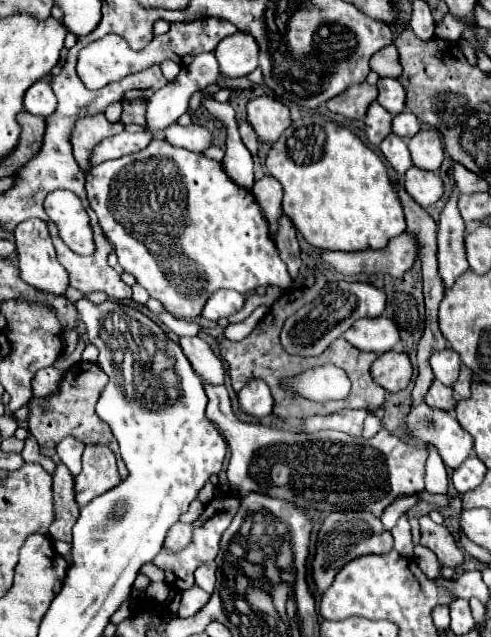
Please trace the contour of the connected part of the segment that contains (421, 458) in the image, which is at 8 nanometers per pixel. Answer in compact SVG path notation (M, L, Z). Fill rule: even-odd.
M206 385L208 407L206 415L222 431L230 447L228 461L228 481L232 495L244 499L244 495L260 493L276 499L284 499L304 511L368 511L376 517L398 497L416 495L424 489L424 463L428 451L424 447L414 447L398 437L390 435L386 429L378 431L376 437L350 437L340 431L318 431L318 433L290 433L280 429L270 429L264 425L244 423L236 417L226 387Z

